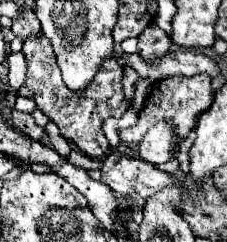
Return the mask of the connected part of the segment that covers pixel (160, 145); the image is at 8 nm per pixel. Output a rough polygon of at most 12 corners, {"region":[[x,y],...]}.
{"region":[[154,124],[138,144],[138,158],[174,158],[174,126]]}

